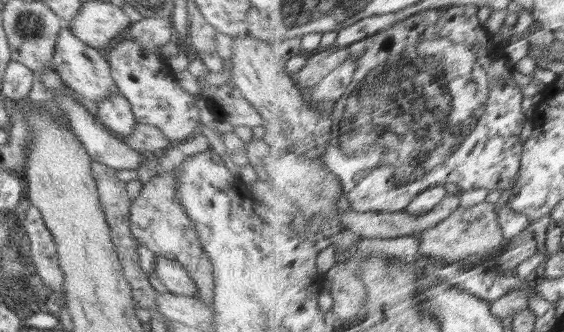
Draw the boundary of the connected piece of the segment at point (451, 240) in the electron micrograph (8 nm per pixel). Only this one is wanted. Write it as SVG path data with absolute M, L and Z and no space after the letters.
M483 202L467 209L460 208L447 221L441 225L417 233L415 236L421 238L423 242L423 256L432 256L440 259L445 264L464 263L478 260L483 254L490 253L494 249L501 248L507 239L504 235L499 213L495 210L495 204Z

